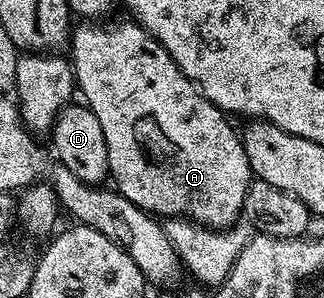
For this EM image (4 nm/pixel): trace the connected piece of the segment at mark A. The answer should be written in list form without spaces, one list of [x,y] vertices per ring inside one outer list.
[[[81,22],[72,29],[71,32],[71,63],[73,65],[73,79],[78,93],[81,92],[84,103],[99,118],[99,126],[103,126],[103,138],[107,141],[107,162],[109,163],[109,176],[115,185],[116,191],[123,194],[135,206],[139,206],[144,212],[152,214],[157,218],[184,218],[193,221],[194,224],[200,224],[203,228],[212,228],[214,230],[224,230],[238,223],[243,216],[243,198],[247,198],[249,183],[255,177],[253,171],[249,169],[247,154],[243,150],[243,142],[238,129],[233,129],[233,124],[228,115],[216,108],[211,101],[203,95],[197,85],[192,84],[179,70],[179,66],[167,54],[167,50],[153,35],[142,28],[136,22],[129,24],[105,24],[109,22]]]

